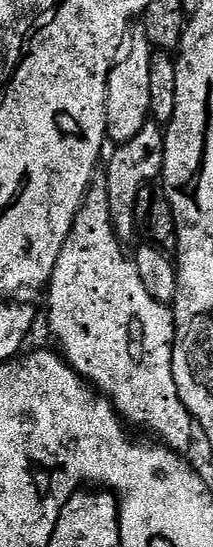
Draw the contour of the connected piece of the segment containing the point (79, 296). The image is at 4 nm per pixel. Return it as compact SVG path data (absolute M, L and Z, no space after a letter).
M103 179L93 180L70 227L70 235L58 255L52 279L46 286L48 325L60 344L59 352L72 370L103 393L129 426L145 425L150 432L157 433L152 435L168 448L184 451L192 441L194 419L182 403L174 383L172 344L176 342L176 319L167 304L150 295L139 278L135 260L129 254L127 257L123 248L125 246L110 219L106 183Z

